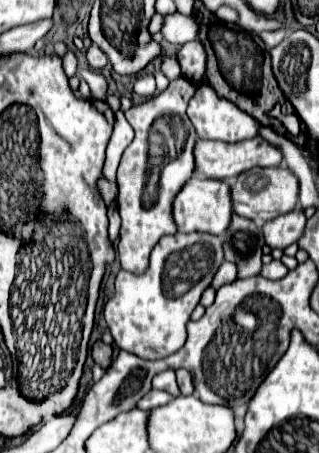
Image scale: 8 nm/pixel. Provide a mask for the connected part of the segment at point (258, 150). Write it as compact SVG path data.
M254 136L250 140L242 140L242 142L218 142L218 140L196 140L194 146L194 174L202 176L202 178L216 178L216 180L232 180L236 178L240 172L244 172L246 168L254 168L254 166L280 166L282 154L278 148L274 148L272 144L268 144L266 140L262 140L260 136Z

